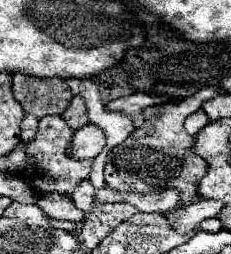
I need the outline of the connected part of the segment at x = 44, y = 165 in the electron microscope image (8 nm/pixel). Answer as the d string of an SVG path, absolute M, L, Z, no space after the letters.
M44 116L38 124L38 134L26 146L26 168L31 176L30 187L38 192L58 192L62 196L72 196L72 190L90 178L92 162L94 160L76 160L70 158L70 144L72 144L72 128L60 116Z

